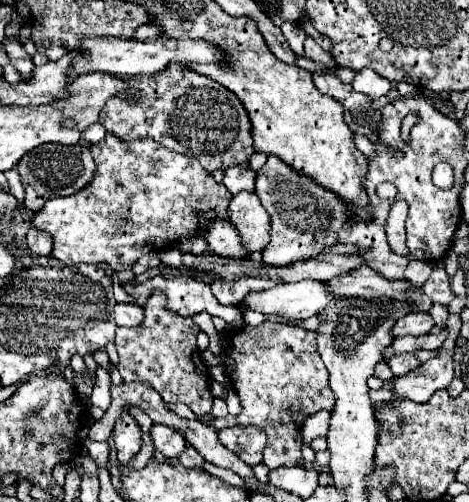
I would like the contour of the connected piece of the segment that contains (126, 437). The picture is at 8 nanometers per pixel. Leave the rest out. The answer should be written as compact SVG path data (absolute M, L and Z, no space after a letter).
M123 415L113 429L113 439L117 447L117 459L119 463L127 463L133 455L139 453L141 443L143 443L143 433L139 423L131 415Z

